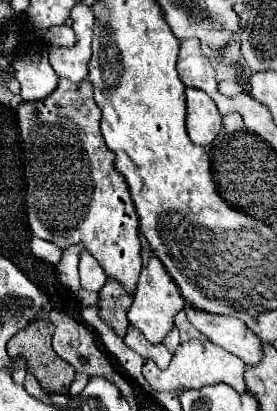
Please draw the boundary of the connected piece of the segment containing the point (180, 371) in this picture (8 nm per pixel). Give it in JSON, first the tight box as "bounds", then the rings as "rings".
{"bounds":[144,338,246,392],"rings":[[[208,338],[190,340],[186,344],[180,344],[166,370],[160,370],[152,360],[146,362],[144,378],[154,390],[180,390],[180,392],[182,390],[200,390],[202,386],[224,382],[224,384],[230,384],[238,392],[246,392],[244,362],[240,358],[234,358],[234,354],[226,352],[224,348],[212,344]]]}

